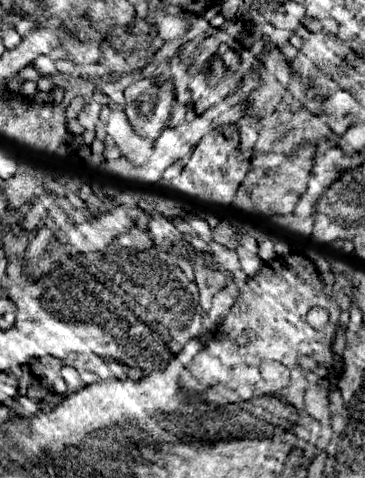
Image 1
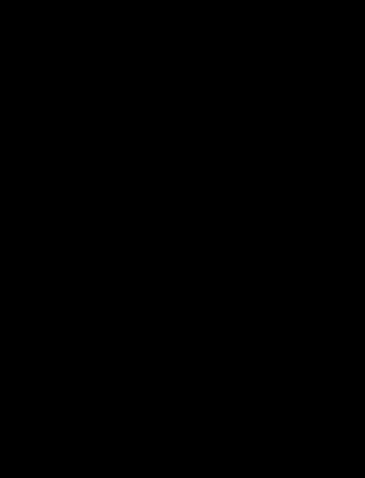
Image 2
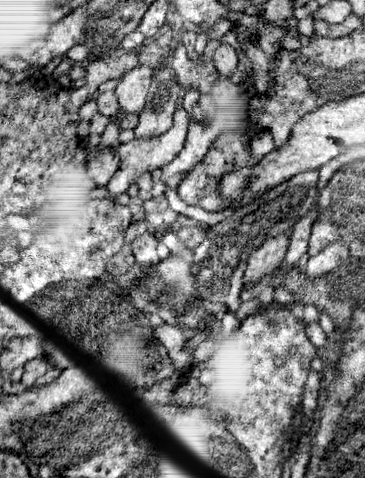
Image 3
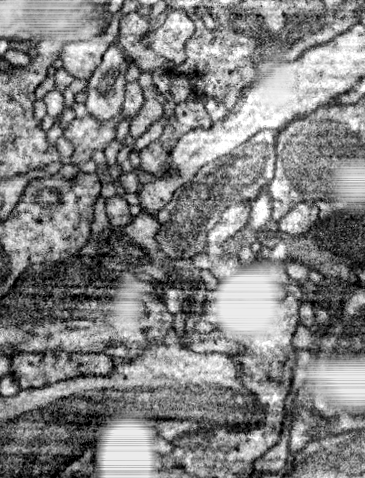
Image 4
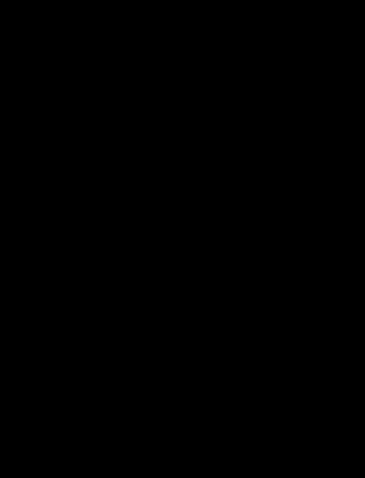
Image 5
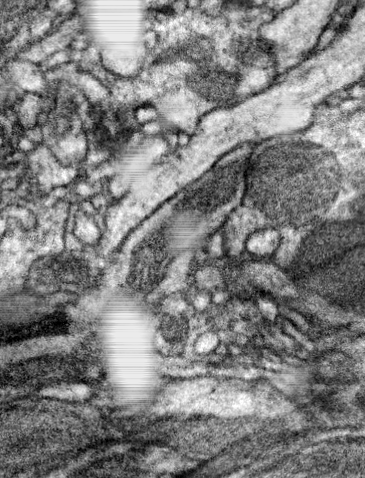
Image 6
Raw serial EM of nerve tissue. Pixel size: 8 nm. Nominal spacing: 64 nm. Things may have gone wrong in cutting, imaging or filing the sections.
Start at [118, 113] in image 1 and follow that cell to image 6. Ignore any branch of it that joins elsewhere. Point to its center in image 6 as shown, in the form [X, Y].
[27, 74]

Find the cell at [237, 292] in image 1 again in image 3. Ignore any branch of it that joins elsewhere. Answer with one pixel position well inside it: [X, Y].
[176, 341]

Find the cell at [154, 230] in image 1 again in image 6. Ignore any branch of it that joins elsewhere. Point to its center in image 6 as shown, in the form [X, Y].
[86, 230]

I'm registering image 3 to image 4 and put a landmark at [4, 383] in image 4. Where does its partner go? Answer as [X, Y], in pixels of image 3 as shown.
[44, 363]

